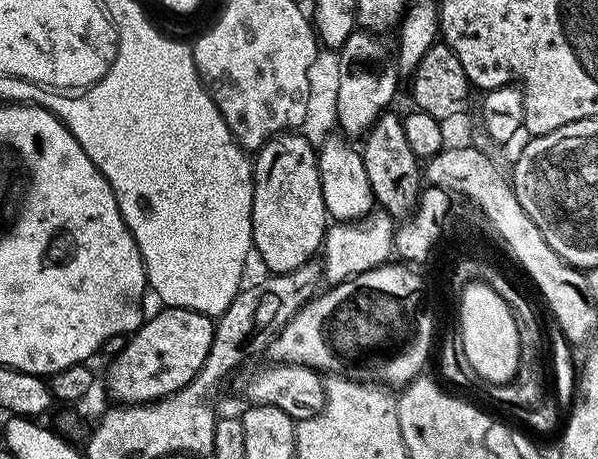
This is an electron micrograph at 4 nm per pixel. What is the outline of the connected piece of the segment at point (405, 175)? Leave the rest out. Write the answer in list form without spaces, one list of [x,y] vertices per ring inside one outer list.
[[[386,111],[377,119],[372,129],[366,131],[361,144],[361,162],[367,171],[368,182],[376,205],[392,215],[395,220],[406,219],[416,208],[419,193],[423,188],[421,160],[408,147],[403,120],[394,111]]]

